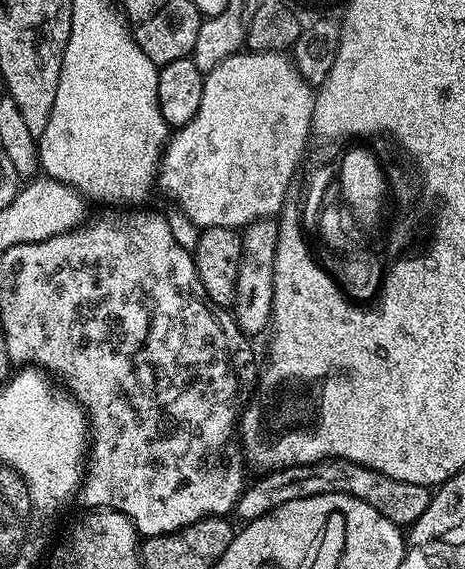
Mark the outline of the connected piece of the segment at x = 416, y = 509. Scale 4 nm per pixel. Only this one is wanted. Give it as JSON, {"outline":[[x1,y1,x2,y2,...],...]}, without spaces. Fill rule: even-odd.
{"outline":[[317,460,314,464,297,464,296,466,288,466,287,468,277,468,274,472,268,472,257,477,259,480,255,484,247,483,242,489,242,495,239,496,236,505,236,516,239,516,239,521,249,522,260,518,264,514,268,514,272,510,276,510,276,506,284,506,284,502,296,502,296,498,312,498,313,496,323,496,324,494,344,494,352,498,360,498,360,502,368,502,368,506,372,506,372,510,376,510,380,514,384,514,384,518,388,518,388,522,397,524,399,526,412,526,420,518,420,514,424,514,424,510,430,505,430,498,432,495,431,489,424,484,417,484,416,482,400,482,396,478,388,478,388,474,380,474,380,470,372,470,365,468,362,464,357,464,351,460]]}

